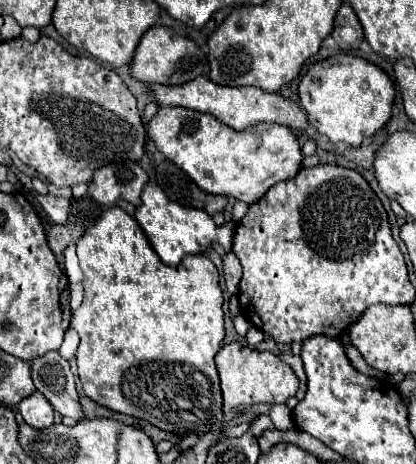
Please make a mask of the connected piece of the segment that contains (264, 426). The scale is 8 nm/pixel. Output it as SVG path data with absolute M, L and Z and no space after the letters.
M260 414L260 416L256 416L254 420L252 420L252 424L250 424L250 432L256 436L256 438L260 438L260 434L264 432L264 430L272 430L274 428L274 424L272 424L272 420L266 416L266 414Z

